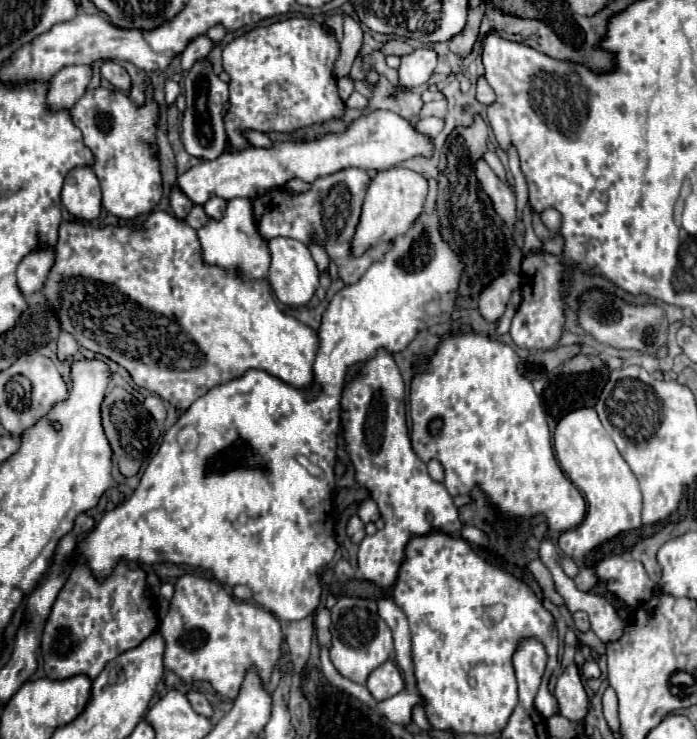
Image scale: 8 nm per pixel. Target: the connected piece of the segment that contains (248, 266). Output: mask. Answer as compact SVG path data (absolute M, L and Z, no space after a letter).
M229 199L227 207L223 211L221 219L211 219L197 229L199 245L201 245L201 259L207 265L217 265L231 273L241 273L243 279L267 279L269 273L269 247L257 233L255 221L253 221L253 207L251 199Z

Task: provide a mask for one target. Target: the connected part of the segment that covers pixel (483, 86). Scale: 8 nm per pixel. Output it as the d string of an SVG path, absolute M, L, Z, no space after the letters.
M484 76L477 80L476 99L479 103L489 105L496 99L496 95Z

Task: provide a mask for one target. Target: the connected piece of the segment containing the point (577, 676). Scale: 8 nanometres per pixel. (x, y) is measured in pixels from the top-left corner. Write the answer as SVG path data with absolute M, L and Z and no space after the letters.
M571 663L557 679L553 695L557 699L559 715L571 721L583 721L591 709L591 701L585 693L585 687L581 683L581 673L575 663Z

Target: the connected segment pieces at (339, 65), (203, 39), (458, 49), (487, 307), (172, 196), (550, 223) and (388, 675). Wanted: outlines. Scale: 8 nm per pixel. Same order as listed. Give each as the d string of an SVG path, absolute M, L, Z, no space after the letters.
M343 13L343 25L345 25L345 37L341 41L339 57L335 59L335 65L333 65L333 75L337 79L349 75L349 69L351 69L351 65L361 49L361 43L363 43L363 31L361 31L359 21L355 21L351 15Z
M201 35L201 37L193 39L187 45L187 49L181 53L181 69L183 71L189 71L195 61L207 57L209 51L213 51L213 49L215 49L215 45L213 45L213 41L207 35Z
M481 5L479 9L471 9L469 11L469 17L467 17L467 27L465 27L465 31L461 33L461 35L457 35L457 39L451 39L449 41L449 49L457 55L457 57L461 57L461 59L465 59L471 51L473 51L473 45L475 45L475 41L477 41L477 37L479 37L479 25L481 25L481 19L483 19L483 15L485 15L485 11L481 11L485 5Z
M501 275L501 279L497 279L497 283L491 283L479 297L479 313L487 323L497 323L503 313L505 307L509 303L509 297L515 289L519 289L521 277L519 275Z
M177 185L171 187L171 193L169 193L169 205L171 205L175 217L179 217L179 219L185 219L185 215L187 215L187 213L191 211L191 207L193 207L193 203L189 201L189 197L187 197Z
M545 209L541 211L539 215L541 219L545 219L545 227L551 231L551 233L559 233L559 227L561 227L561 213L557 209Z
M395 661L383 663L367 679L367 689L371 691L371 695L377 701L397 695L397 691L401 691L401 687L403 687L403 679L401 679L401 673L399 673L399 667Z

